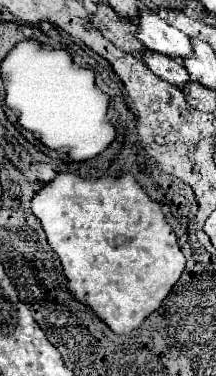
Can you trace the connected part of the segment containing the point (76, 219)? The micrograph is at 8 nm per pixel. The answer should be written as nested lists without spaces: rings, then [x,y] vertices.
[[[60,173],[34,195],[32,213],[40,219],[48,243],[60,257],[70,295],[90,307],[114,333],[124,335],[138,329],[146,317],[160,309],[184,271],[184,255],[160,205],[144,193],[130,173],[118,179],[82,179],[78,175]]]

